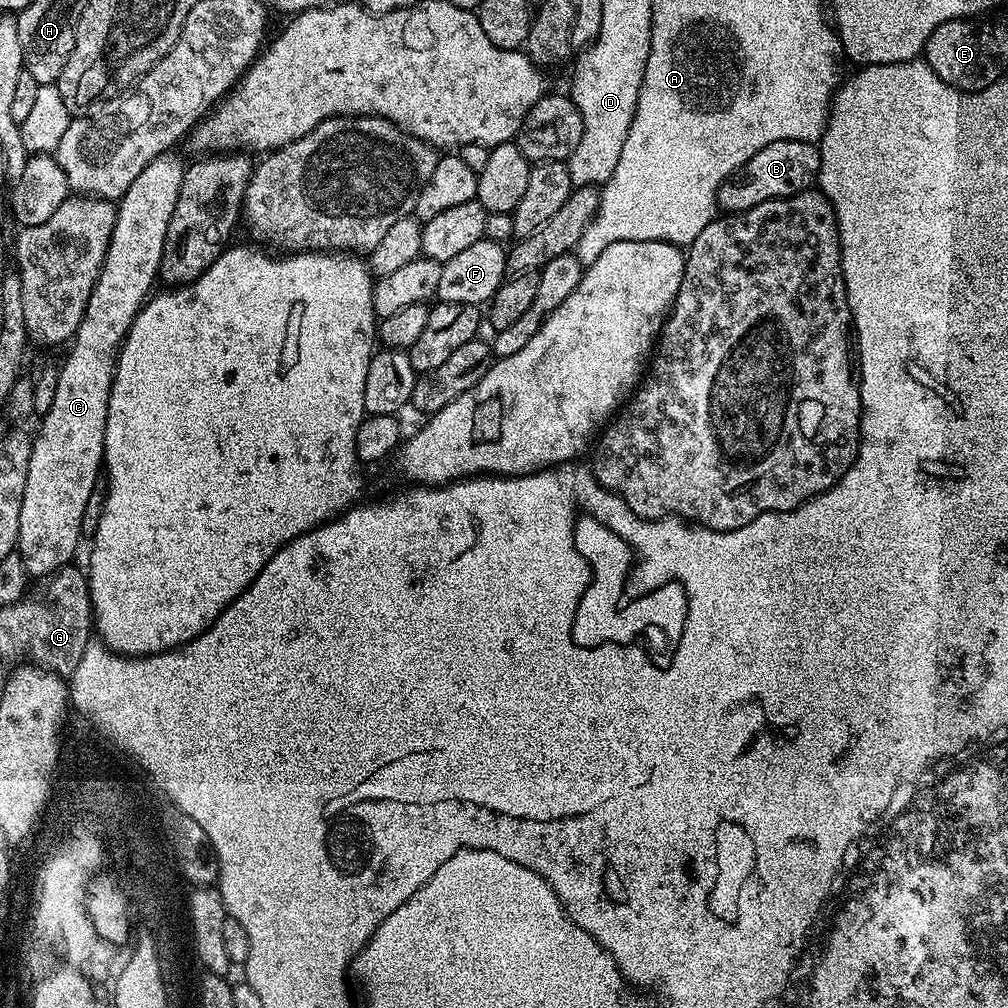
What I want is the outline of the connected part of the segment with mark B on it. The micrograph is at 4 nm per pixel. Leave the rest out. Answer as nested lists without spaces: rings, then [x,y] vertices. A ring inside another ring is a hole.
[[[783,140],[762,146],[754,158],[720,187],[718,204],[725,213],[745,212],[767,200],[780,196],[793,196],[811,189],[820,171],[820,151],[815,143],[807,140]]]

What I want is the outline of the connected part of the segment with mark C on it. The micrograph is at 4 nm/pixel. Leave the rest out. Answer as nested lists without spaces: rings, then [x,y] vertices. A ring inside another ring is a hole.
[[[165,154],[156,156],[146,166],[146,170],[142,170],[142,174],[138,174],[138,178],[134,178],[134,182],[130,182],[130,190],[126,190],[126,194],[118,201],[116,209],[116,221],[113,226],[113,236],[110,238],[109,248],[106,250],[105,262],[101,266],[101,272],[97,276],[96,285],[93,292],[90,294],[89,301],[86,302],[86,310],[82,322],[78,326],[75,336],[70,341],[72,349],[68,352],[68,357],[65,358],[64,364],[59,365],[58,384],[54,395],[54,402],[50,405],[48,413],[42,416],[39,421],[40,429],[37,430],[36,436],[31,437],[32,449],[30,450],[30,466],[26,470],[26,490],[22,490],[22,514],[18,514],[18,538],[16,539],[15,551],[19,552],[22,562],[26,562],[26,570],[29,577],[47,578],[56,572],[58,569],[71,565],[73,563],[72,555],[76,552],[76,547],[80,544],[80,527],[84,524],[84,511],[88,508],[88,503],[92,500],[92,491],[96,488],[96,479],[101,479],[102,465],[104,462],[104,435],[106,434],[106,418],[108,417],[108,399],[112,393],[112,378],[116,375],[116,361],[120,355],[121,347],[124,343],[124,338],[127,336],[133,318],[138,315],[141,308],[144,307],[149,299],[150,293],[153,291],[152,283],[157,283],[160,273],[160,262],[164,257],[164,243],[166,242],[166,234],[168,233],[168,223],[174,212],[174,206],[178,200],[178,190],[182,190],[182,178],[184,177],[185,161],[180,161],[178,157],[172,156],[176,154]]]

